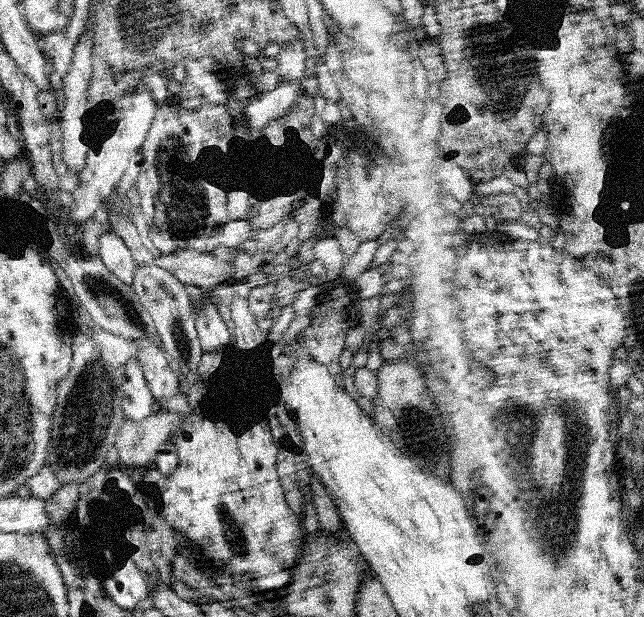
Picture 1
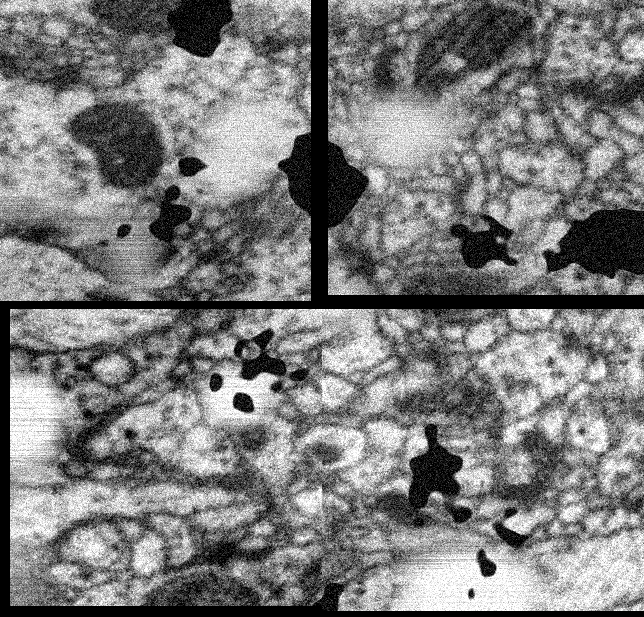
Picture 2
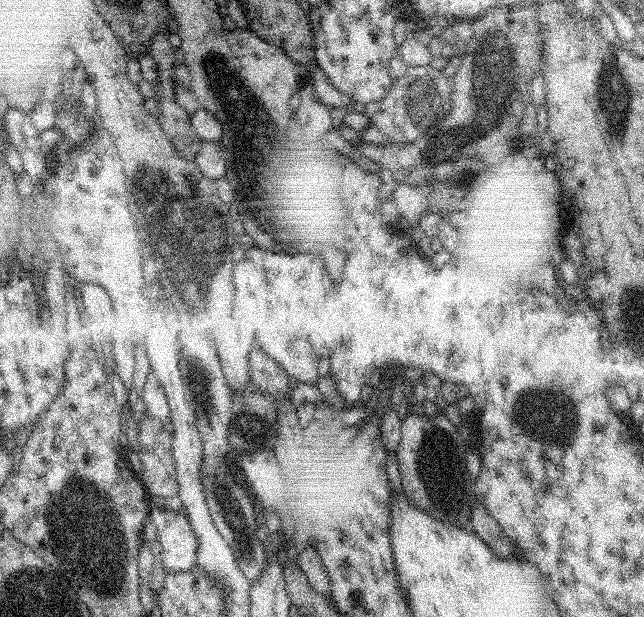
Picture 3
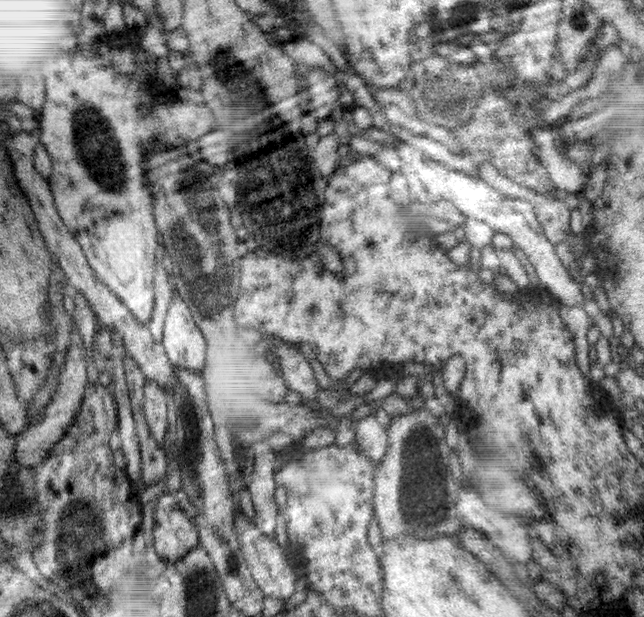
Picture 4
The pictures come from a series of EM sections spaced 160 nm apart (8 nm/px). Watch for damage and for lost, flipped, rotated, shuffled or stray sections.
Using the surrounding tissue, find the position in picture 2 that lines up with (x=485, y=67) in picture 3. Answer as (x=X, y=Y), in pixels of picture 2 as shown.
(x=487, y=45)

